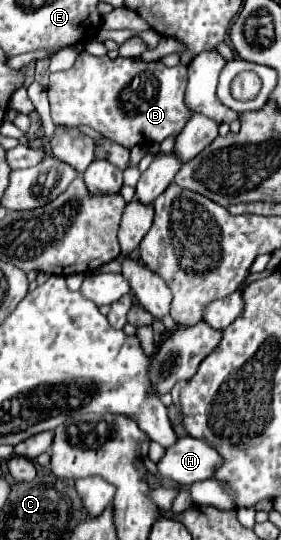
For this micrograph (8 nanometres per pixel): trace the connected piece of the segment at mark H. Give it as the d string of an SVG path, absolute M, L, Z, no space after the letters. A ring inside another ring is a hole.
M185 436L179 438L173 448L167 448L165 456L157 464L159 474L177 480L179 484L195 484L213 478L215 470L223 464L223 458L207 442Z

